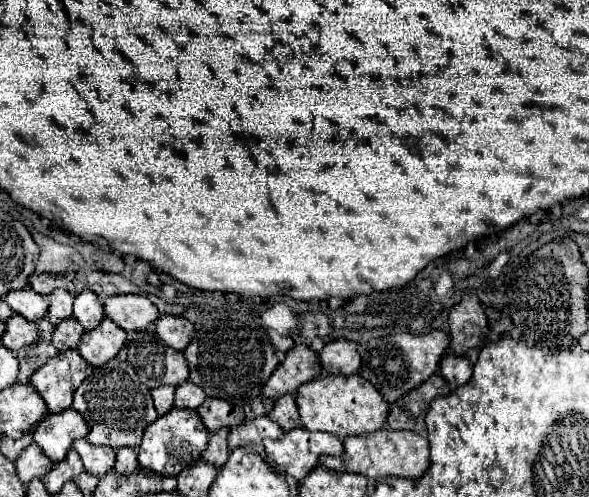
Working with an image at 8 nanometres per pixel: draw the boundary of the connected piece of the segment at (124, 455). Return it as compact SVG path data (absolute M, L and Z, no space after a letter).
M119 448L117 458L115 458L115 470L119 474L131 474L137 468L139 468L139 464L137 464L135 448Z

